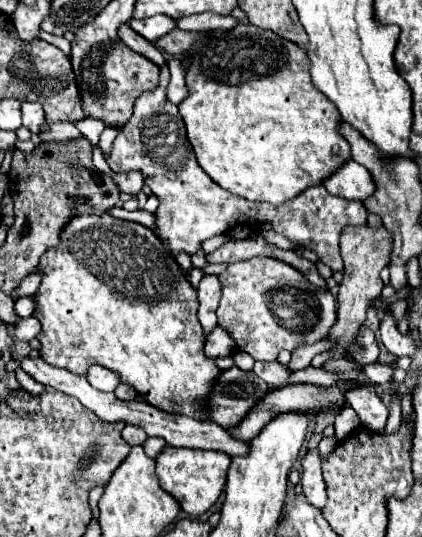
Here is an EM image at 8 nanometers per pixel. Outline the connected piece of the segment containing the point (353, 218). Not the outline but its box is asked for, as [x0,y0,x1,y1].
[106,66,366,272]

